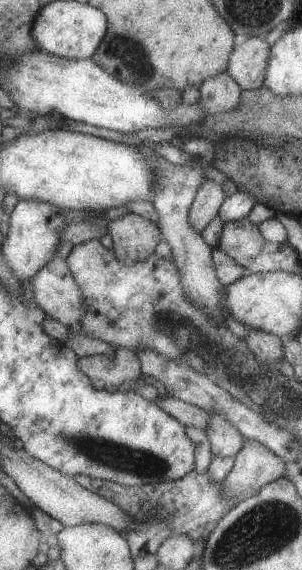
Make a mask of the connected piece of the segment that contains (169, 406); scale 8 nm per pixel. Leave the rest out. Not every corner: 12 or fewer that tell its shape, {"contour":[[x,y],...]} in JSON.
{"contour":[[169,394],[157,402],[185,426],[206,430],[211,414],[200,406]]}

